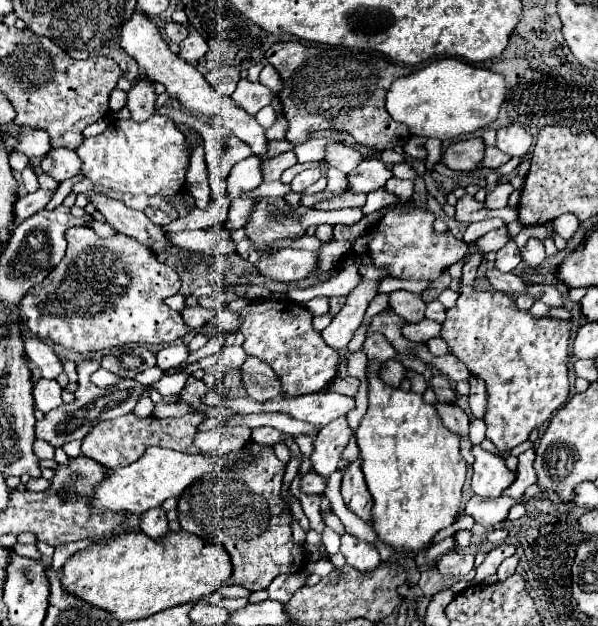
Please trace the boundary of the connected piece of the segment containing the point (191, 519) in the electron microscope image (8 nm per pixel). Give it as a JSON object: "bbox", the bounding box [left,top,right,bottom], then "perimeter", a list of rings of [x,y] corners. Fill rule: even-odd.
{"bbox":[177,443,307,591],"perimeter":[[[252,443],[250,445],[249,451],[246,449],[240,449],[238,451],[234,451],[229,453],[228,455],[224,455],[223,458],[226,460],[226,463],[229,460],[239,460],[241,458],[247,457],[248,454],[254,454],[255,462],[247,468],[236,468],[226,466],[221,469],[220,461],[218,462],[219,467],[217,469],[213,469],[213,473],[207,473],[205,477],[201,477],[201,479],[197,479],[193,485],[189,485],[189,489],[185,489],[185,493],[183,493],[183,497],[179,497],[179,501],[177,501],[177,513],[179,513],[179,523],[181,523],[181,529],[185,529],[185,531],[189,531],[189,533],[193,533],[193,535],[197,535],[197,537],[201,537],[201,539],[205,539],[205,541],[213,541],[213,543],[221,543],[221,545],[225,545],[227,547],[227,551],[229,551],[229,555],[231,555],[231,561],[233,561],[233,575],[229,577],[229,583],[231,585],[241,585],[241,587],[245,587],[245,589],[249,589],[249,591],[259,591],[259,589],[267,589],[269,587],[269,583],[277,577],[277,575],[281,575],[281,573],[293,573],[293,571],[301,571],[307,561],[305,561],[305,551],[303,551],[303,547],[301,545],[295,545],[293,543],[293,537],[291,537],[291,527],[289,527],[289,521],[291,521],[291,511],[289,511],[289,507],[281,501],[281,497],[279,497],[279,493],[281,493],[281,481],[283,481],[283,473],[285,473],[285,465],[275,457],[275,453],[273,453],[273,447],[269,447],[269,445],[259,445],[256,443]]]}

